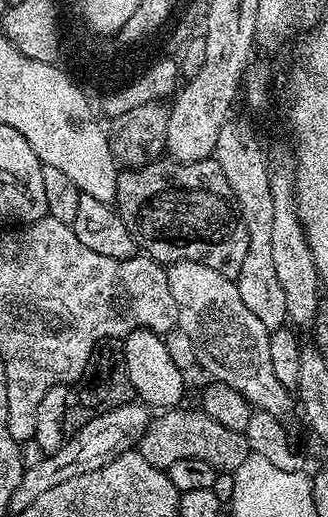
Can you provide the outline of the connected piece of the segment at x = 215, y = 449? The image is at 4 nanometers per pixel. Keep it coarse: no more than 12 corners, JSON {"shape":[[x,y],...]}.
{"shape":[[196,407],[150,419],[139,445],[151,466],[203,458],[234,473],[251,454],[245,433]]}

